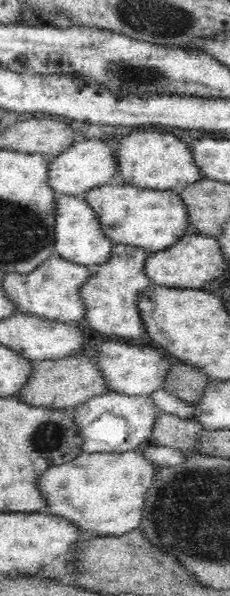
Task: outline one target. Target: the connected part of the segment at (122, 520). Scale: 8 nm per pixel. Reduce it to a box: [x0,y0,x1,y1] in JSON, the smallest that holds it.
[37,449,157,537]

